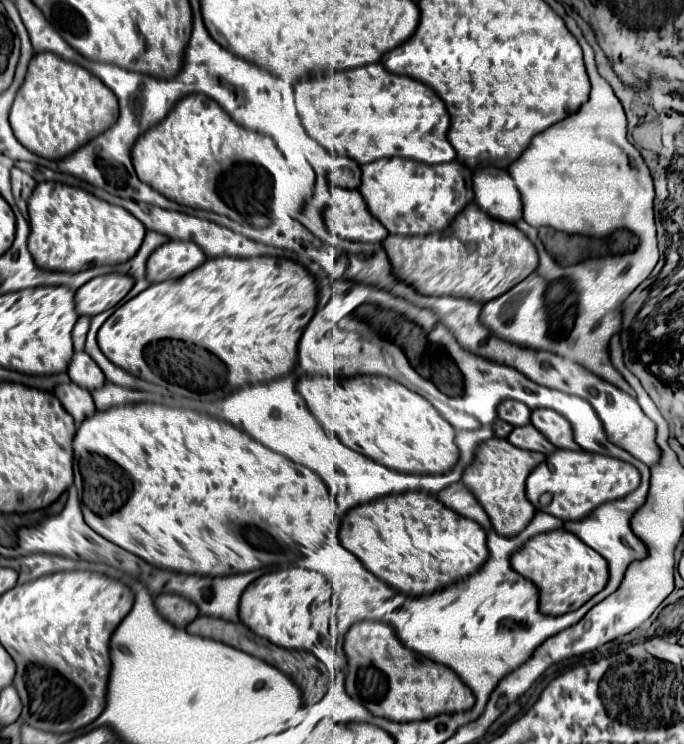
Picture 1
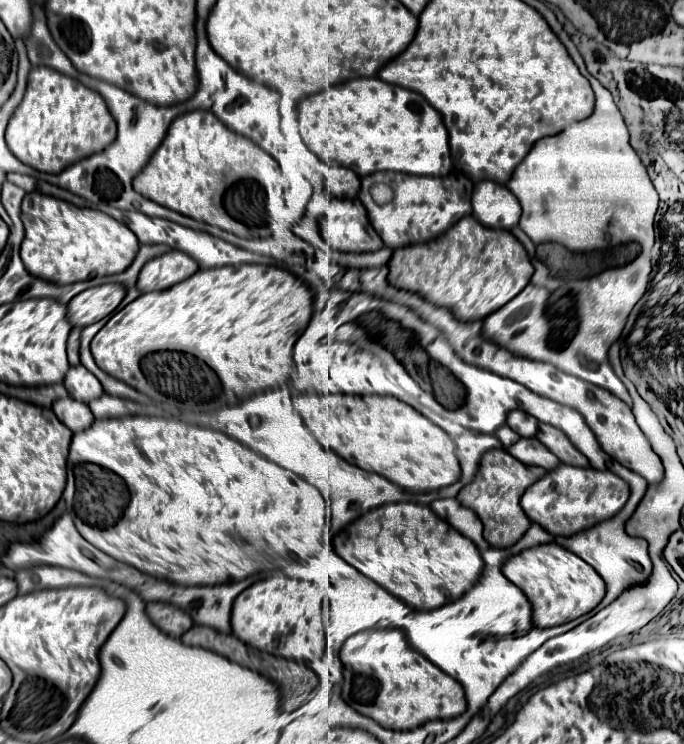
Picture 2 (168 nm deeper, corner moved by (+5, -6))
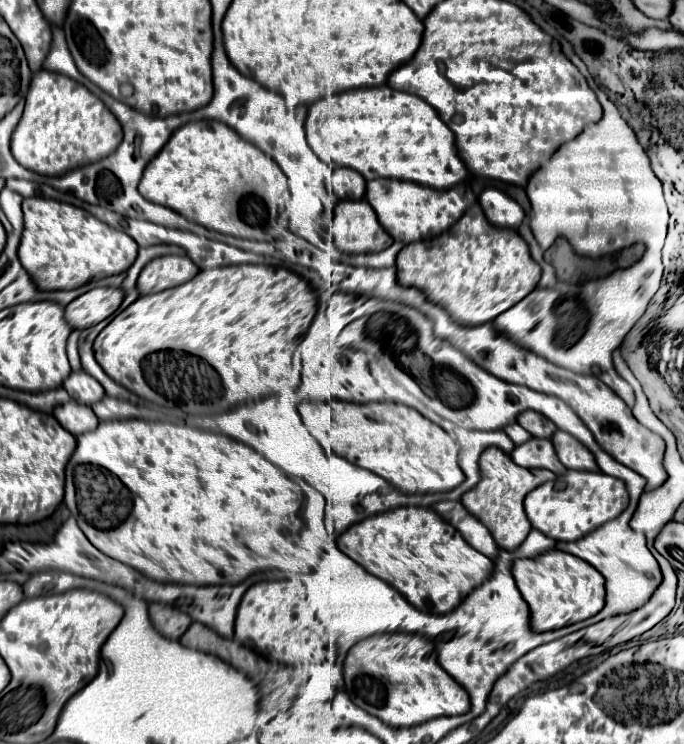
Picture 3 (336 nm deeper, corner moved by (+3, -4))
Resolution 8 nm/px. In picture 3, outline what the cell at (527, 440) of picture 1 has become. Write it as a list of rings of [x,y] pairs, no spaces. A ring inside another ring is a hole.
[[[532,437],[526,443],[514,447],[510,457],[514,459],[514,463],[518,463],[520,467],[526,467],[526,469],[542,467],[542,469],[550,469],[556,475],[566,473],[566,467],[558,461],[550,439]]]

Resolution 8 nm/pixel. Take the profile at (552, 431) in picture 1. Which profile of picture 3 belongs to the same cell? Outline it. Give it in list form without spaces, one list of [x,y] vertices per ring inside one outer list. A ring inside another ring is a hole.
[[[554,431],[552,435],[552,445],[556,449],[558,459],[568,467],[568,469],[582,469],[582,471],[598,471],[598,465],[592,457],[592,453],[570,433],[564,431]]]

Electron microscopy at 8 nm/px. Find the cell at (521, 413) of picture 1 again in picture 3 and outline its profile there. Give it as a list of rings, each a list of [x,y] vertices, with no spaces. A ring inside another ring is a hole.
[[[522,411],[518,415],[518,425],[524,427],[532,437],[550,437],[554,431],[556,431],[556,425],[546,419],[544,415],[540,413],[534,413],[534,411]]]

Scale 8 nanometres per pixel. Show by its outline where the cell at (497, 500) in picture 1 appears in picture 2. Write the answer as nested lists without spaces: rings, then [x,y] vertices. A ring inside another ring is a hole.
[[[492,449],[492,451],[484,453],[476,481],[472,485],[466,485],[458,493],[456,499],[460,501],[460,505],[472,509],[480,517],[480,521],[484,523],[484,539],[492,547],[506,549],[506,547],[514,545],[528,531],[530,519],[526,517],[526,513],[520,507],[520,497],[524,495],[524,491],[530,485],[534,485],[544,475],[546,475],[546,469],[522,465],[504,449]]]

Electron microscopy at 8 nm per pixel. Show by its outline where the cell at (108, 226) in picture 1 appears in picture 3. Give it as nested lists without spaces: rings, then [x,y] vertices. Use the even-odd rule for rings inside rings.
[[[28,197],[22,203],[24,235],[18,257],[38,289],[76,289],[92,279],[126,271],[138,253],[138,243],[124,231],[110,227],[92,213],[46,197]]]

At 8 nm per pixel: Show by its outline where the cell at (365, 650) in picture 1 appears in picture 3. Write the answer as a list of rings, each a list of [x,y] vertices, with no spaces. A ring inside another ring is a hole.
[[[378,633],[358,641],[344,661],[344,681],[352,703],[390,727],[412,727],[442,715],[462,715],[470,709],[464,687],[440,667],[434,643],[418,633]]]

